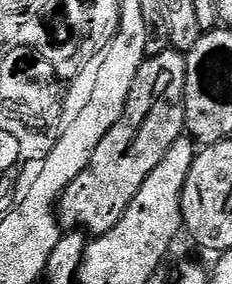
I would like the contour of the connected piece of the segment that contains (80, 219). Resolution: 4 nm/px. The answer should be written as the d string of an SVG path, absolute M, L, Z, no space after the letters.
M172 47L162 48L146 56L145 62L135 75L135 83L131 83L131 95L127 95L127 107L119 123L115 123L115 127L111 127L111 131L103 135L103 143L99 143L99 147L95 147L91 155L91 163L87 163L87 167L83 167L83 171L79 171L75 179L71 179L71 183L57 202L57 219L62 230L80 231L93 237L101 237L107 231L111 231L111 227L115 227L115 223L123 219L123 211L131 207L131 199L139 195L139 187L143 187L147 175L151 175L151 171L159 167L163 155L171 151L171 143L175 143L175 139L183 136L185 133L185 72L187 71L185 58L186 54L179 53Z

